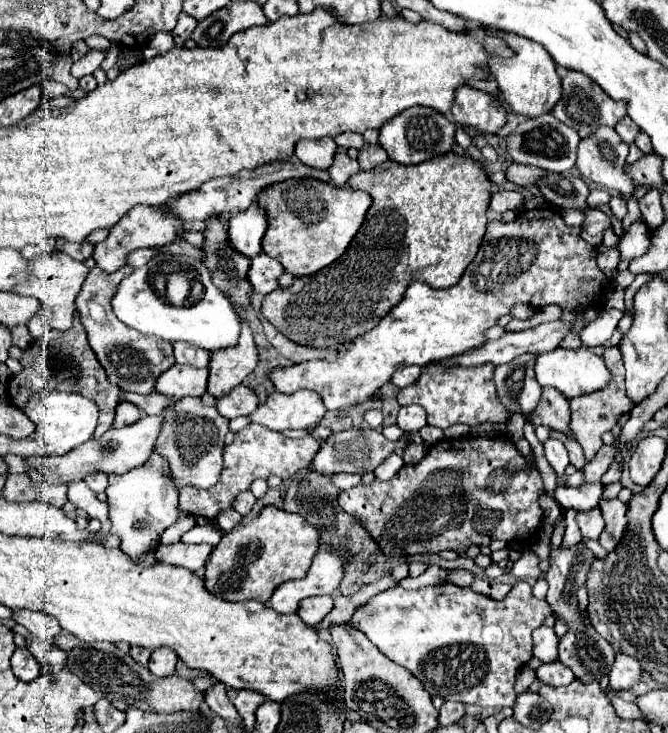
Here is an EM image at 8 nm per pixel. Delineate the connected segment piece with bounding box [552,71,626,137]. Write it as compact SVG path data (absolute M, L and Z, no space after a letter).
M568 71L562 77L562 97L556 103L556 107L552 109L552 115L566 123L568 127L576 129L580 137L588 137L592 131L596 131L596 127L600 125L608 125L614 127L624 115L626 115L626 103L614 101L612 97L608 97L600 85L596 85L592 79L588 79L584 73L578 71Z

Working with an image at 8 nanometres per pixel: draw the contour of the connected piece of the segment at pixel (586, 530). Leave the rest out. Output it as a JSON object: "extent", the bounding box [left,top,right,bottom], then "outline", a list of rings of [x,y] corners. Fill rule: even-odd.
{"extent":[576,507,604,539],"outline":[[[594,507],[590,511],[580,511],[576,515],[576,521],[578,521],[578,527],[580,527],[584,539],[598,539],[600,533],[604,531],[604,519],[602,519],[602,513],[598,507]]]}

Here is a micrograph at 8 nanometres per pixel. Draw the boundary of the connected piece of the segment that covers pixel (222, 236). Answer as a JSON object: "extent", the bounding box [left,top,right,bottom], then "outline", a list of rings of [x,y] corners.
{"extent":[204,217,252,315],"outline":[[[216,217],[208,219],[204,235],[206,235],[204,243],[206,267],[212,273],[212,281],[220,291],[224,291],[230,297],[236,313],[240,315],[240,309],[250,305],[252,287],[246,279],[250,259],[230,249],[226,225],[220,219]]]}

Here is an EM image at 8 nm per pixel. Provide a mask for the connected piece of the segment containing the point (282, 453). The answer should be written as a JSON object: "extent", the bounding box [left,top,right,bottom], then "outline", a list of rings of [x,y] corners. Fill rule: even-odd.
{"extent":[180,425,320,519],"outline":[[[248,425],[236,433],[234,443],[224,447],[224,469],[222,469],[220,481],[210,489],[182,487],[180,489],[180,507],[182,507],[182,511],[192,513],[196,517],[216,519],[220,511],[232,507],[232,501],[236,499],[238,493],[250,489],[254,479],[268,479],[270,475],[290,479],[294,473],[298,473],[300,469],[306,469],[312,463],[318,449],[320,449],[320,441],[314,439],[312,435],[306,435],[302,439],[290,439],[268,427]]]}

